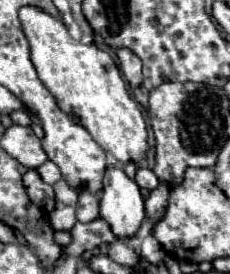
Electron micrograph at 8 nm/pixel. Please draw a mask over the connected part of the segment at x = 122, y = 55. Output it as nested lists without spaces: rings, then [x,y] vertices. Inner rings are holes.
[[[127,48],[117,50],[119,62],[121,62],[121,70],[127,78],[127,82],[131,84],[131,88],[139,88],[143,82],[143,74],[141,74],[141,60]]]

